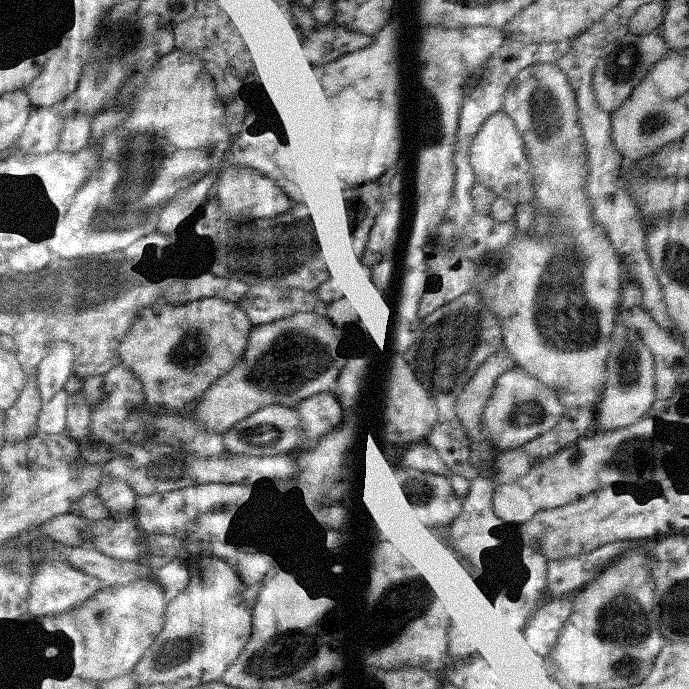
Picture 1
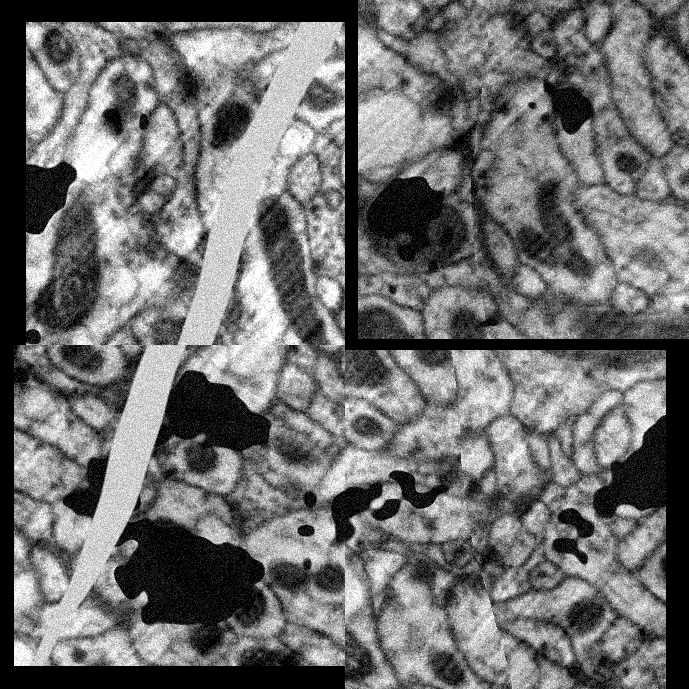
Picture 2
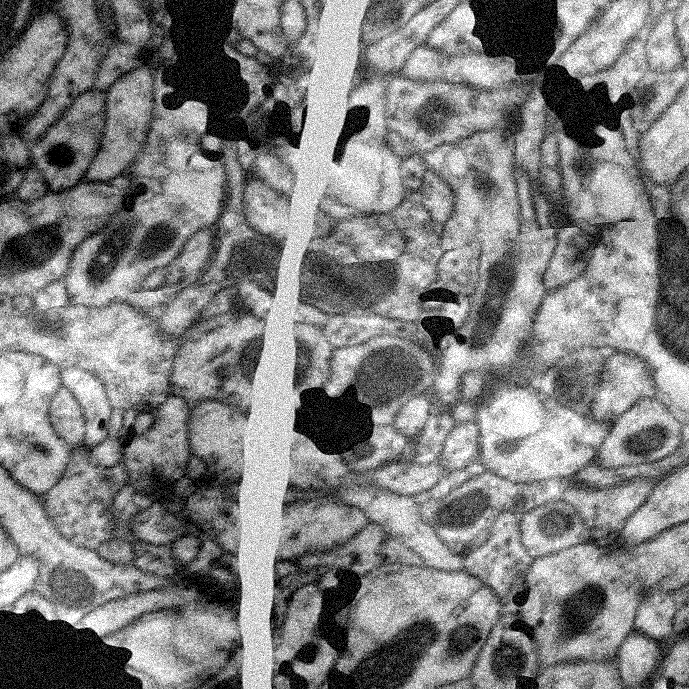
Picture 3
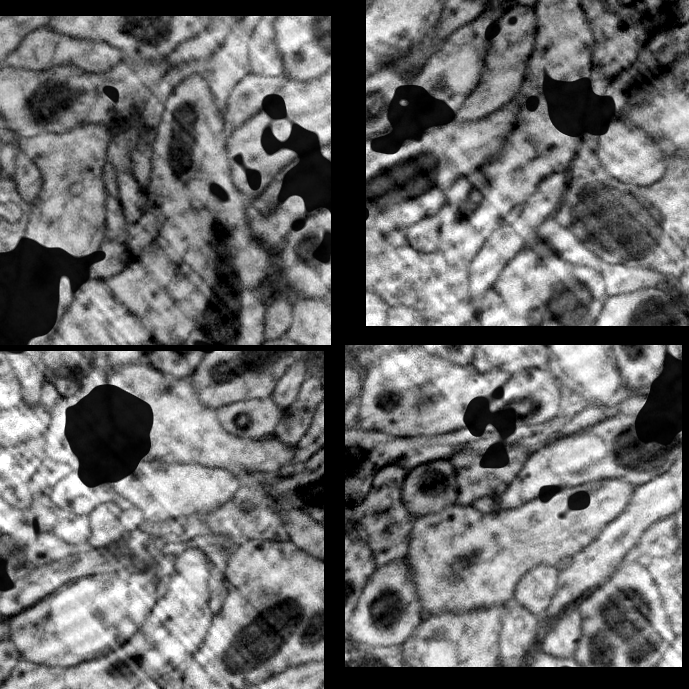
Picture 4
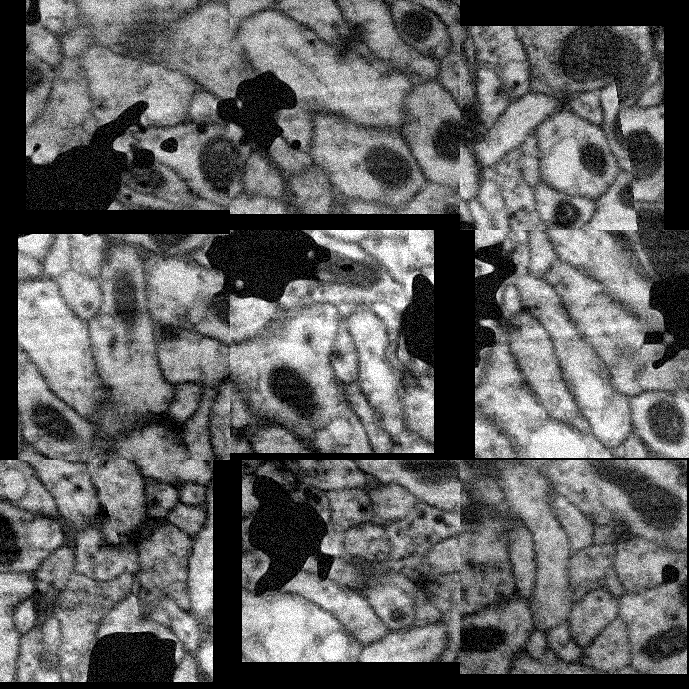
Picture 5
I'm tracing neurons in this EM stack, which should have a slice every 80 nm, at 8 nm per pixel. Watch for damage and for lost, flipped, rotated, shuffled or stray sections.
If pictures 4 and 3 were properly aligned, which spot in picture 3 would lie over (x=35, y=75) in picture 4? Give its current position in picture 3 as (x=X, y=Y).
(x=428, y=88)

